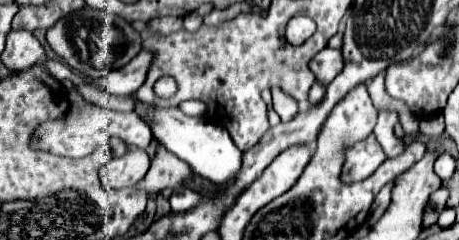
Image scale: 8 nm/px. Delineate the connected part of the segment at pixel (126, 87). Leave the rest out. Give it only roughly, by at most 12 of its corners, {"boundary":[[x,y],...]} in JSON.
{"boundary":[[142,49],[128,65],[94,85],[132,95],[146,81],[154,55]]}

